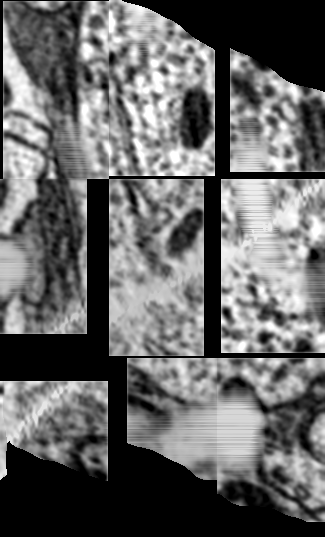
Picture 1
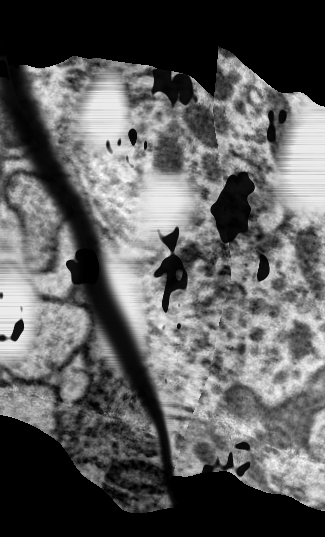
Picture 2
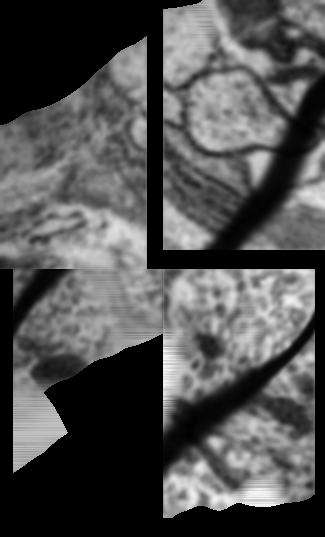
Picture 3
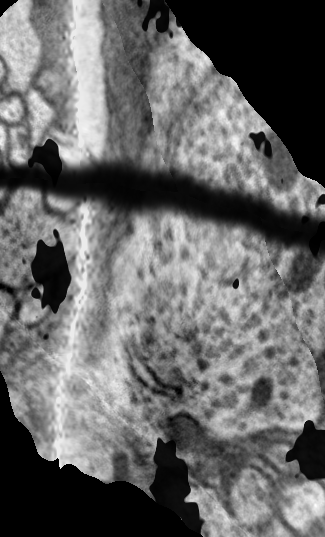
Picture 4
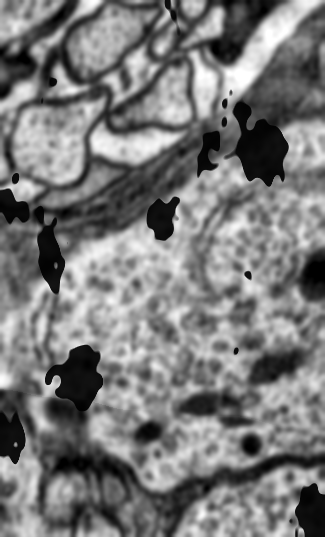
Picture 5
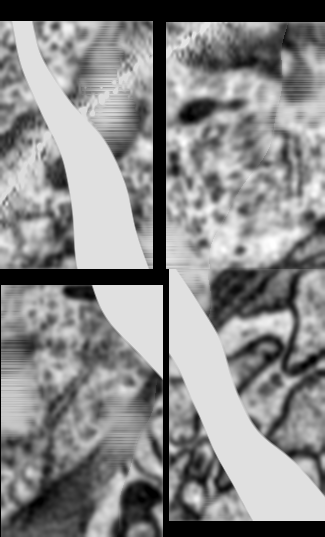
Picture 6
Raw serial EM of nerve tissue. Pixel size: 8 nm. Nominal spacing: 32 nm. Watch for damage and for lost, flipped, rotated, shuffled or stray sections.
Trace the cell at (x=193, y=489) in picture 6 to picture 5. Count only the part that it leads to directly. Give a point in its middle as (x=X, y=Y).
(x=193, y=5)

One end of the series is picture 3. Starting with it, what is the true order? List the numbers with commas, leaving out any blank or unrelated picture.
3, 5, 4, 2, 1, 6

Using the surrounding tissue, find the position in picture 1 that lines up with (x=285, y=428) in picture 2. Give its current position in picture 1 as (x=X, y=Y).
(x=284, y=424)

